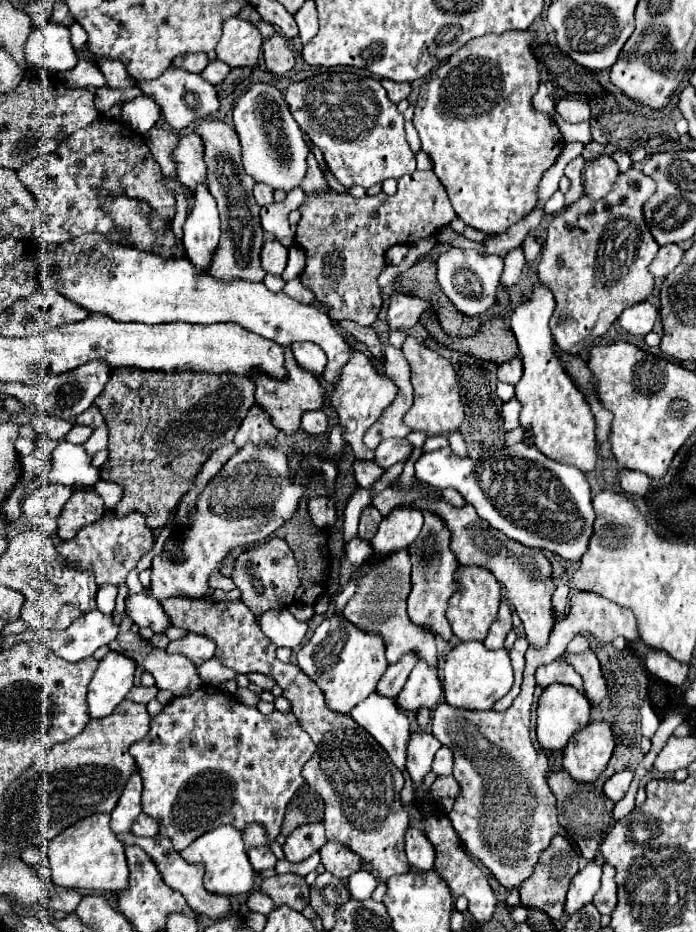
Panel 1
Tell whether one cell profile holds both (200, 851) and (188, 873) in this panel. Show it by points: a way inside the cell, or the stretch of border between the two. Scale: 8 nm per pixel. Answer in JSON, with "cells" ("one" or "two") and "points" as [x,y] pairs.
{"cells":"two","points":[[180,851],[181,856],[187,862],[200,863],[204,867],[203,884],[209,892],[229,897]]}

